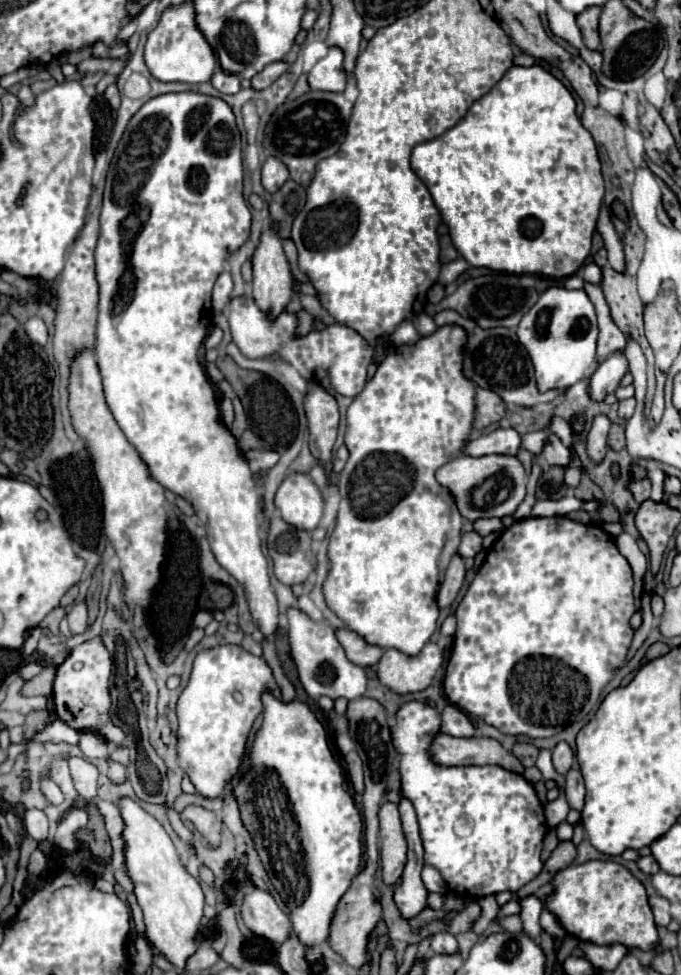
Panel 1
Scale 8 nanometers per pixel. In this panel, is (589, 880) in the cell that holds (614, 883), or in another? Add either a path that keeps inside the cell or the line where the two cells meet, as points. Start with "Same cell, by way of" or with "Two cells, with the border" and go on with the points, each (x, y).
Same cell, by way of (601, 893)

